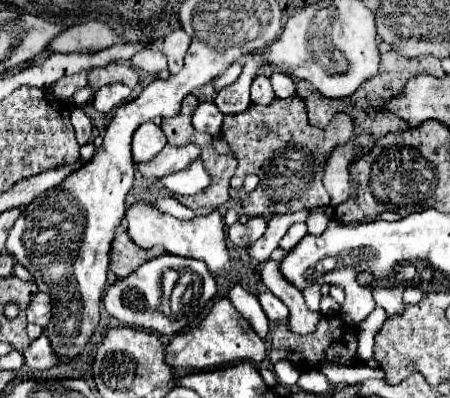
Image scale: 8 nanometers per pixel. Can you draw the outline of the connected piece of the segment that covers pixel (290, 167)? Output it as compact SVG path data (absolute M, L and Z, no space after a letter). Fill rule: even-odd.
M297 96L261 106L251 104L241 114L229 114L223 120L223 138L227 140L233 156L237 158L237 172L231 178L235 190L243 190L247 174L261 178L259 186L241 196L247 216L261 216L269 220L273 214L287 214L297 210L311 210L315 206L329 206L329 196L321 182L325 160L331 150L353 136L353 120L347 114L335 114L325 128L311 126L305 114L305 102Z

